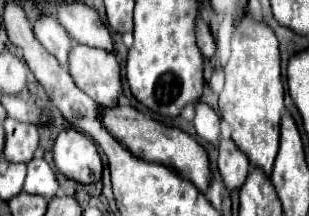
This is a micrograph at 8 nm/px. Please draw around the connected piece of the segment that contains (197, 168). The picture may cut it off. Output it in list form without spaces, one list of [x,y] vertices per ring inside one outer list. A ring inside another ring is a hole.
[[[117,106],[117,108],[101,108],[101,120],[105,128],[117,136],[119,142],[123,142],[137,158],[149,160],[149,162],[159,162],[165,164],[167,168],[173,168],[179,172],[183,178],[193,182],[201,194],[207,194],[207,188],[211,186],[211,168],[209,168],[209,158],[207,150],[187,132],[179,128],[165,126],[145,114],[141,114],[133,106]],[[193,178],[193,180],[191,180]]]

